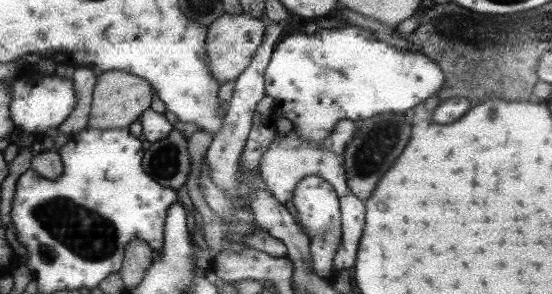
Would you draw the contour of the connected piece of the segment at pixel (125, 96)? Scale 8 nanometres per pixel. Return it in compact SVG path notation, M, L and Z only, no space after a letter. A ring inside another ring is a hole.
M119 69L103 72L97 77L94 87L88 127L91 129L129 128L131 123L139 120L146 109L150 109L153 103L153 90L154 87L146 78L137 77L133 73L119 71Z

